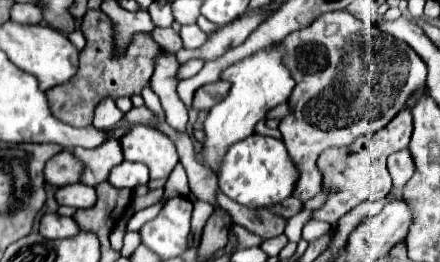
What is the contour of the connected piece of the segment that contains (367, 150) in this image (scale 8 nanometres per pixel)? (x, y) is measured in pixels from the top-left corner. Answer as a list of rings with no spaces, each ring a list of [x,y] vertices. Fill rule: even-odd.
[[[404,108],[382,130],[370,136],[360,136],[350,146],[324,150],[318,158],[318,168],[324,176],[324,188],[332,188],[334,192],[328,196],[326,204],[316,210],[314,218],[334,224],[342,218],[342,214],[346,214],[360,202],[382,200],[392,190],[392,178],[386,170],[386,158],[398,150],[404,150],[410,142],[410,136],[412,136],[412,114],[408,108]]]

